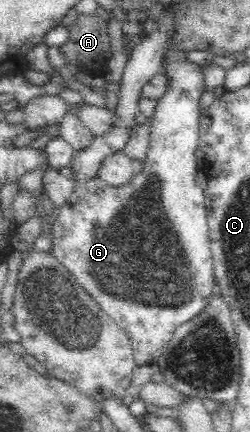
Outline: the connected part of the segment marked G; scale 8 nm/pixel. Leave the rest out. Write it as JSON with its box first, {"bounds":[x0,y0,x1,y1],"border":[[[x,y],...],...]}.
{"bounds":[50,25,219,367],"border":[[[171,25],[170,29],[164,32],[164,48],[160,62],[161,72],[159,74],[163,75],[163,79],[165,79],[165,88],[155,99],[155,108],[153,108],[153,114],[150,116],[149,130],[152,139],[144,160],[143,170],[139,174],[135,174],[129,184],[121,187],[108,185],[99,176],[85,181],[76,181],[71,194],[61,204],[59,216],[55,220],[53,232],[50,235],[50,251],[52,255],[57,257],[61,264],[73,272],[81,287],[97,302],[97,305],[102,310],[105,310],[126,331],[137,367],[153,364],[166,351],[168,343],[172,340],[177,328],[200,316],[211,306],[212,301],[219,296],[217,294],[216,273],[211,252],[205,191],[197,183],[197,169],[201,166],[197,164],[197,156],[195,156],[195,152],[197,152],[200,144],[201,96],[206,91],[205,76],[203,74],[204,67],[199,66],[195,60],[191,60],[189,58],[189,50],[183,48],[181,44],[175,44],[175,38],[177,38],[177,32],[175,32],[174,25]]]}

